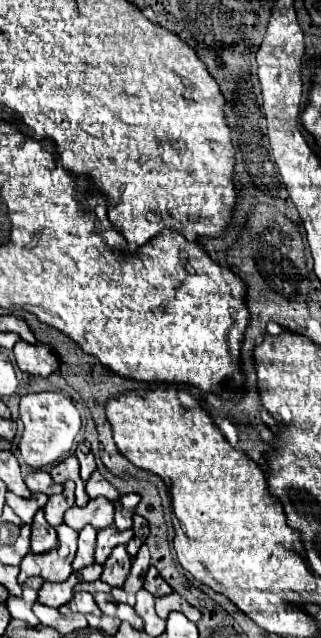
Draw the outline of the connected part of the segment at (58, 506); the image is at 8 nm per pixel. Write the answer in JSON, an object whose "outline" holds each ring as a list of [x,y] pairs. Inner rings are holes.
{"outline":[[[65,482],[63,486],[65,486],[65,490],[63,490],[61,494],[49,496],[49,502],[47,502],[47,506],[45,506],[45,518],[47,518],[47,522],[49,522],[53,528],[57,528],[59,524],[63,524],[63,514],[65,514],[65,510],[75,504],[75,494],[73,494],[75,484],[73,484],[73,482]]]}

